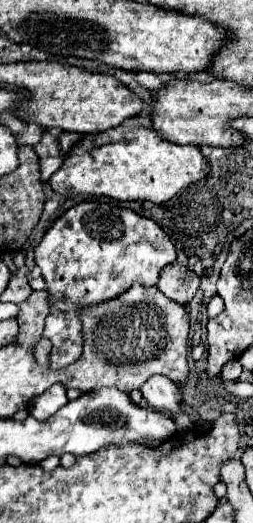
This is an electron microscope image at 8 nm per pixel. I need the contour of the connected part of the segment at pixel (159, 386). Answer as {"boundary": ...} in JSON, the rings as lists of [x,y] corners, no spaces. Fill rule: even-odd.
{"boundary":[[[164,375],[150,377],[140,387],[140,391],[150,407],[154,407],[156,411],[170,411],[176,415],[176,427],[180,433],[186,433],[192,429],[188,415],[180,409],[180,393],[168,377],[164,377]]]}

